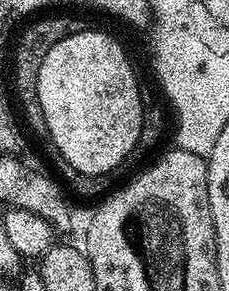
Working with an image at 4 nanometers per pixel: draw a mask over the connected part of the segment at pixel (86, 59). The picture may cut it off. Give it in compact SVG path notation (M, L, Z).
M87 32L69 34L61 38L45 54L35 87L39 95L39 105L45 118L45 126L51 135L50 143L54 151L60 152L77 170L86 176L106 177L140 143L139 135L143 129L145 113L143 100L139 97L139 80L135 68L127 57L127 52L107 32Z

